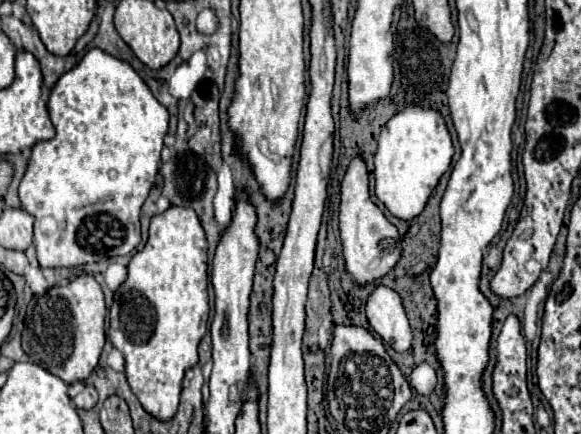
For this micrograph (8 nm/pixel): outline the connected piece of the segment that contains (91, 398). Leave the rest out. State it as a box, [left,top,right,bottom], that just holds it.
[73,386,97,410]

